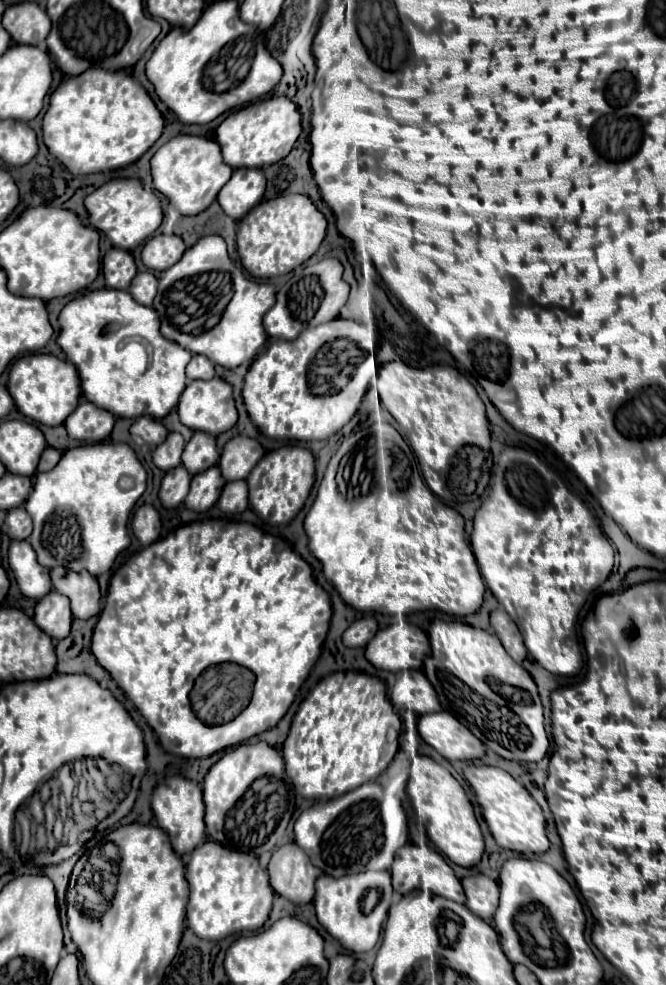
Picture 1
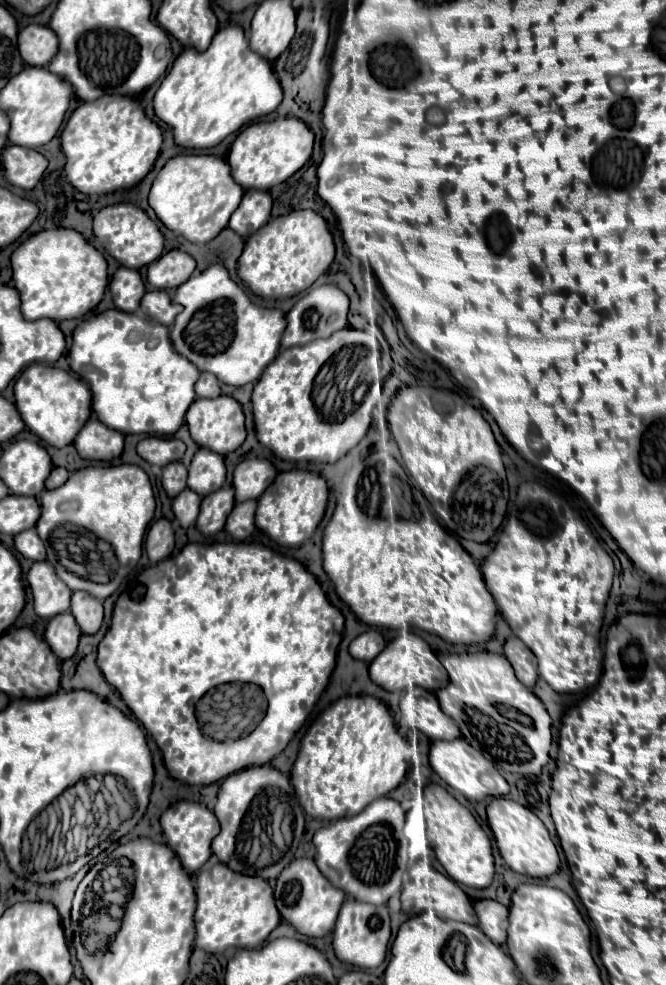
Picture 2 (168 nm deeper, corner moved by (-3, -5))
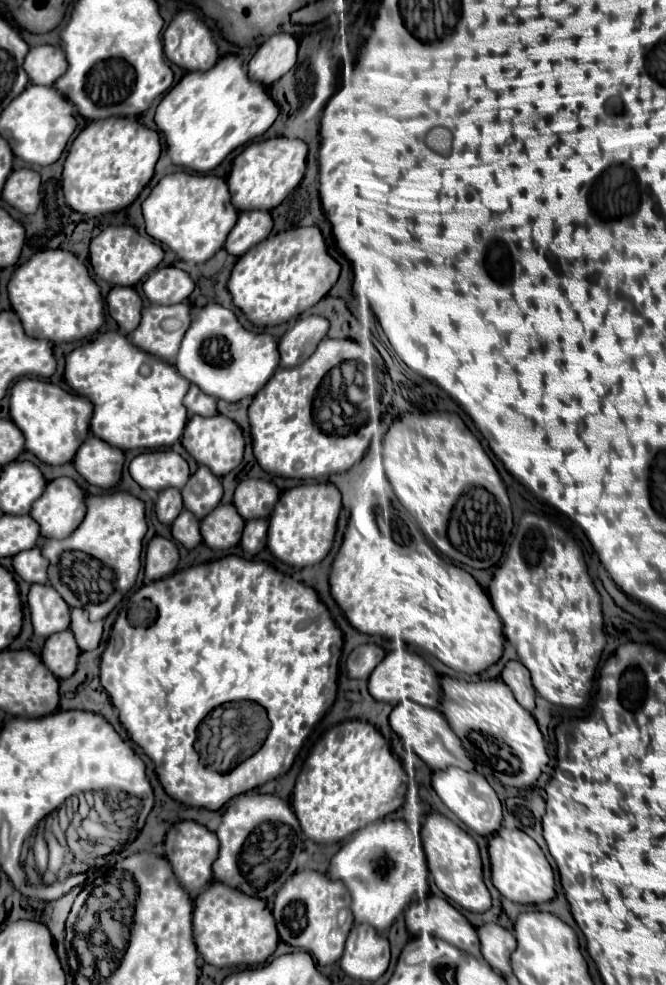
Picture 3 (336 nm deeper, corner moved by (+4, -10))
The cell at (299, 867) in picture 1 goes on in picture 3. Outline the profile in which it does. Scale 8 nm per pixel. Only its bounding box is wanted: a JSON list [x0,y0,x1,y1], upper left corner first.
[273,871,355,967]

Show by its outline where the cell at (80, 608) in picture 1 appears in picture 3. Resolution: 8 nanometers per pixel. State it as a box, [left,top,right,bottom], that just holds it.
[71,609,103,651]

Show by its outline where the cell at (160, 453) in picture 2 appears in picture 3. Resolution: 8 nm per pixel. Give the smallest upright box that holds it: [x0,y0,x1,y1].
[129,449,191,493]

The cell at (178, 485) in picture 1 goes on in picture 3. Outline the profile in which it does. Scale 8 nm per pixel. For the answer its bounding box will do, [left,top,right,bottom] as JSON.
[171,509,201,551]

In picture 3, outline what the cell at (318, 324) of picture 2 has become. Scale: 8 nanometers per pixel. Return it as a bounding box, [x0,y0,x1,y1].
[279,315,329,369]

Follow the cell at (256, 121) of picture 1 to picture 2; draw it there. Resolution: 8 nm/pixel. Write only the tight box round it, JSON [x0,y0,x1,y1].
[228,116,314,190]

